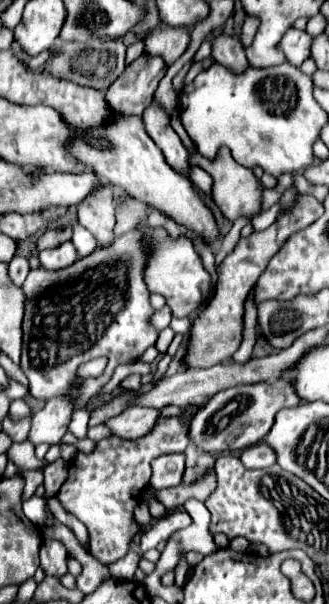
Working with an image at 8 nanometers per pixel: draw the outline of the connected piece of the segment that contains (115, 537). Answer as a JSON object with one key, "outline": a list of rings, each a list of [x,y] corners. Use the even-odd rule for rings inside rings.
{"outline":[[[158,418],[154,428],[136,440],[108,436],[100,440],[90,454],[78,452],[68,462],[68,478],[56,498],[62,506],[80,518],[90,532],[90,554],[102,564],[120,560],[140,530],[132,522],[132,512],[140,502],[140,492],[150,484],[150,462],[162,454],[184,452],[188,446],[188,428],[178,418]]]}

